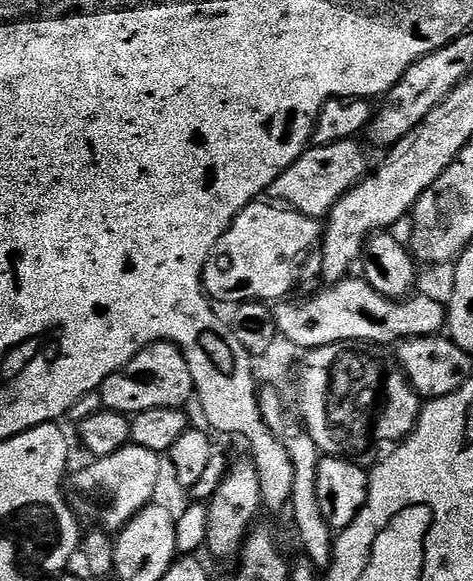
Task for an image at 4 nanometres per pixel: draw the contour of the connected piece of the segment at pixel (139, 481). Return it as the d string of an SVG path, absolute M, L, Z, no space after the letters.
M131 443L129 446L116 450L111 456L99 456L87 468L82 468L74 476L74 492L94 511L94 516L99 520L101 527L111 534L117 534L125 528L140 510L144 510L155 499L154 491L158 488L158 475L162 472L159 453L144 450Z

